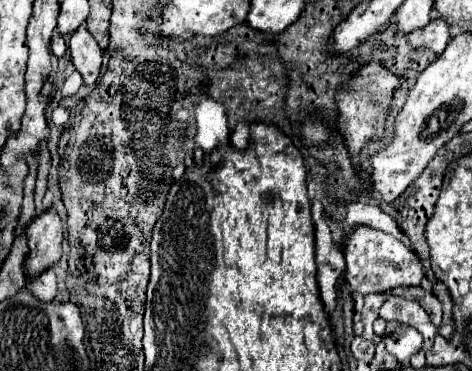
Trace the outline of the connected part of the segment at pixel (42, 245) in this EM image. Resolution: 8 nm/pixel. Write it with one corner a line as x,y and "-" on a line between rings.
56,208
44,210
32,224
26,228
30,258
26,260
28,274
40,274
46,268
52,268
62,256
64,226

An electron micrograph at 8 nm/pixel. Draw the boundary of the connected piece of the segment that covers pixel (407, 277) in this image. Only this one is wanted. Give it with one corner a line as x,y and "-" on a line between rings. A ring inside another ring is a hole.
354,226
344,240
344,256
346,256
346,280
352,290
366,294
388,292
398,286
420,286
424,278
422,264
418,256
402,244
398,238
390,238
372,226
-
392,240
392,242
390,242

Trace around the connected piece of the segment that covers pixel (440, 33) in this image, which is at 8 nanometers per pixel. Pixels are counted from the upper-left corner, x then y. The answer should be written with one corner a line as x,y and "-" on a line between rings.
434,18
428,26
412,32
406,36
410,46
418,48
418,46
424,46
424,48
430,48
434,50
436,54
442,54
444,48
448,46
448,42
452,40
450,36
450,24
444,24
444,20
440,18

